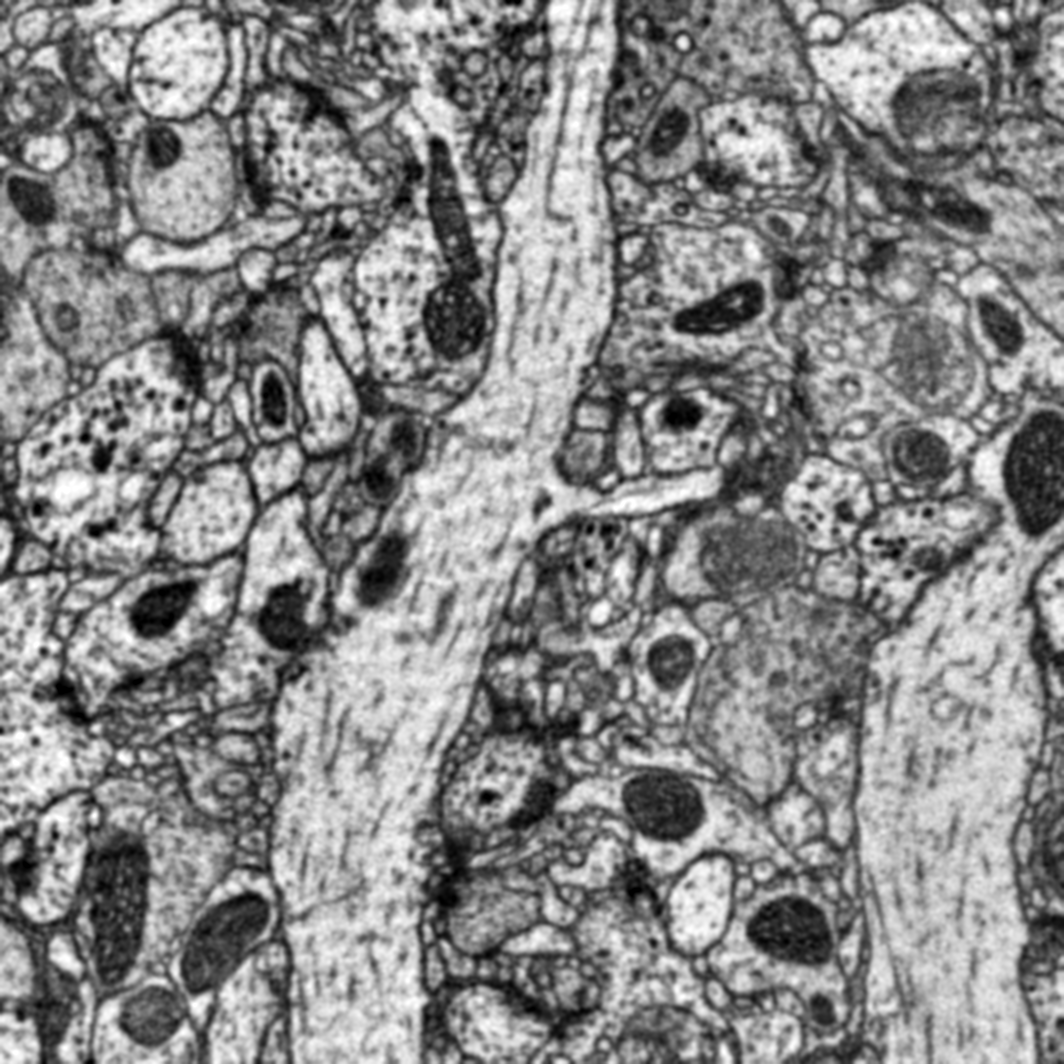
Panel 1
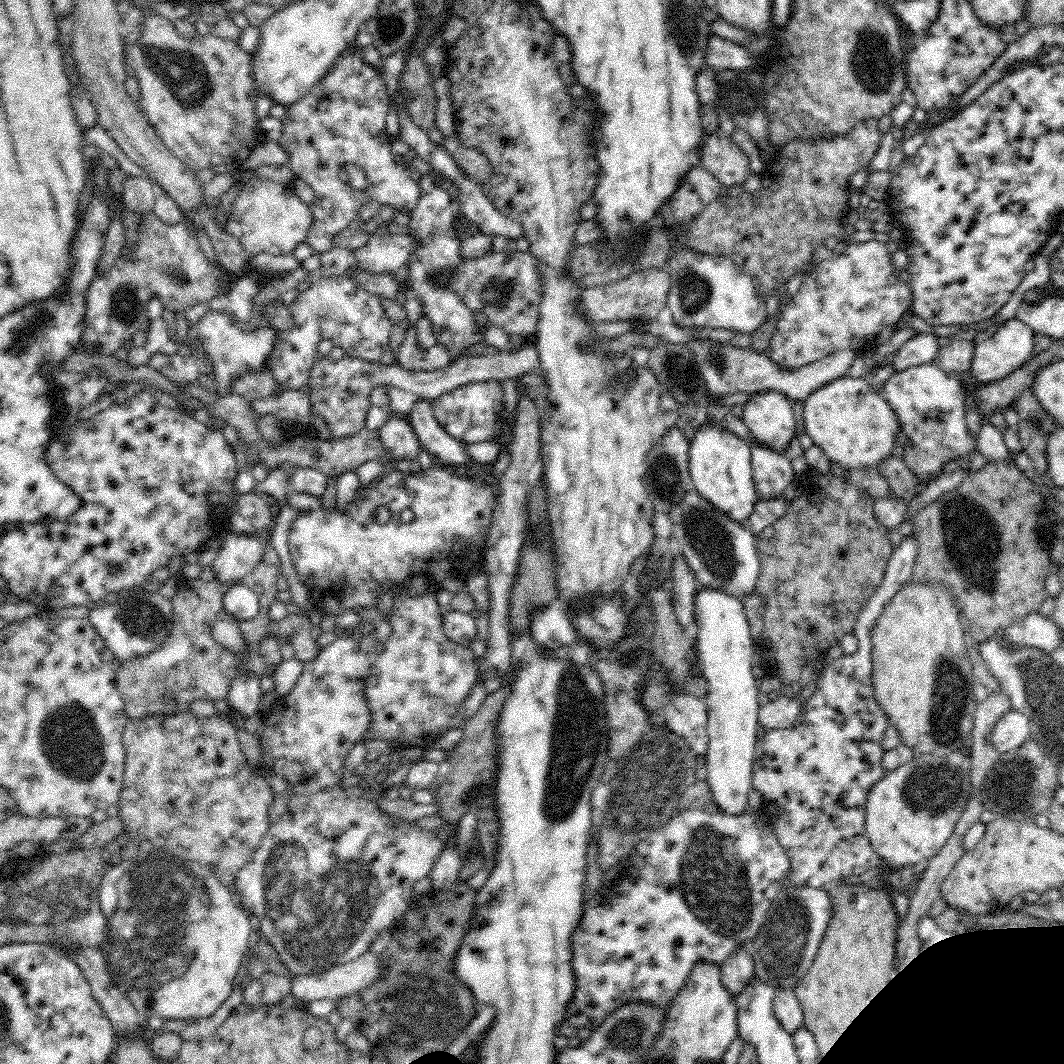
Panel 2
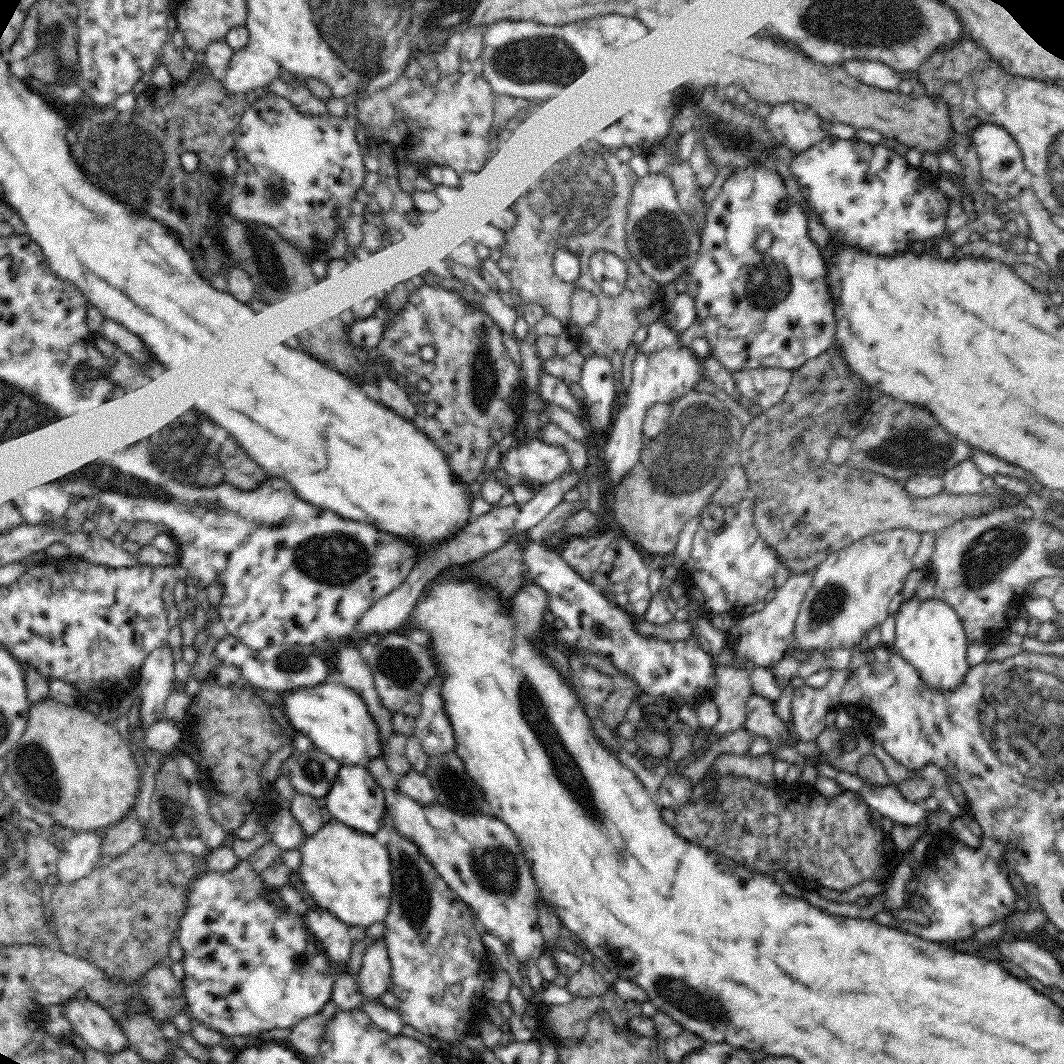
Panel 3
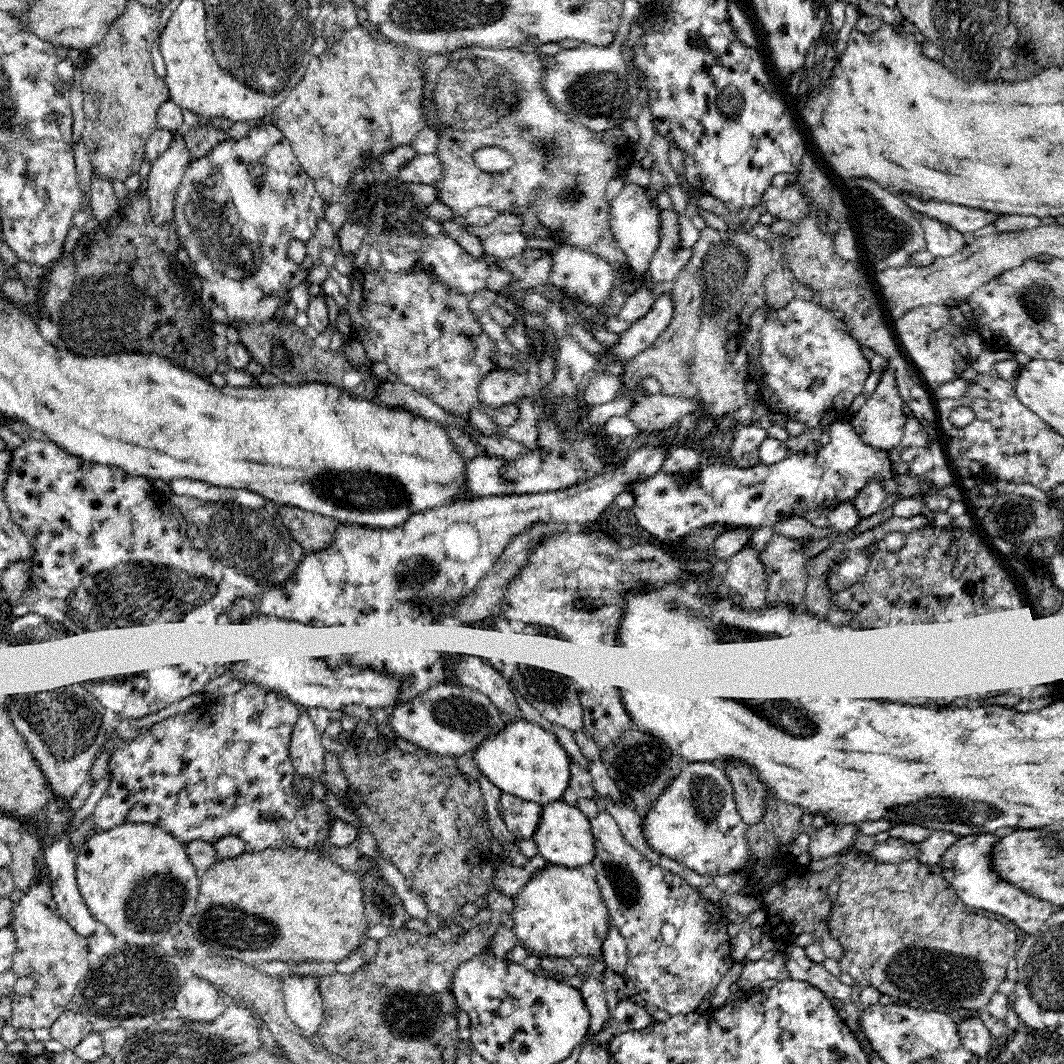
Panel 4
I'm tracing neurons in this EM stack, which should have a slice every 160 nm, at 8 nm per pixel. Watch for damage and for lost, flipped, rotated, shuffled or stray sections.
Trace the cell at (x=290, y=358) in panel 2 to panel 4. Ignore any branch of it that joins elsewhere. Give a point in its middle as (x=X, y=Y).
(x=815, y=370)

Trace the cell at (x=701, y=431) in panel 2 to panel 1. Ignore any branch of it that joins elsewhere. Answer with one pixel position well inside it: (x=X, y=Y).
(x=331, y=405)

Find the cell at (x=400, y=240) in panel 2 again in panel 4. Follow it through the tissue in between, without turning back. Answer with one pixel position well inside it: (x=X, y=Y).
(x=881, y=422)

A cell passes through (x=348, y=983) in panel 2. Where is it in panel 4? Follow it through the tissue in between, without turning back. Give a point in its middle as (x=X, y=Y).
(x=166, y=174)

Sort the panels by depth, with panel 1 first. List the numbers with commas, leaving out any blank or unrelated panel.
1, 3, 4, 2

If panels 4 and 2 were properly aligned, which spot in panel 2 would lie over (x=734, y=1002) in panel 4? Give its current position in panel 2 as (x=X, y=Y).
(x=900, y=239)

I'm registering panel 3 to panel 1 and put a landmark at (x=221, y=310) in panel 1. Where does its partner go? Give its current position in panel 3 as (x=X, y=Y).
(x=186, y=782)

